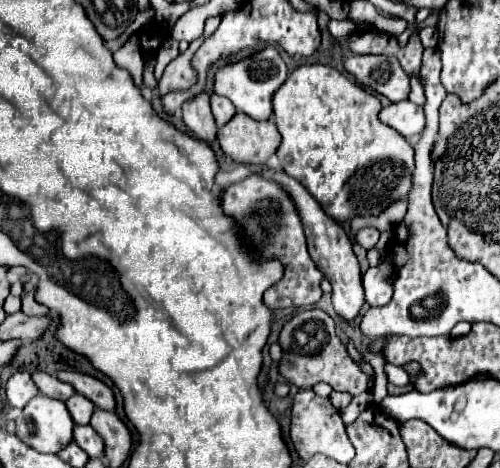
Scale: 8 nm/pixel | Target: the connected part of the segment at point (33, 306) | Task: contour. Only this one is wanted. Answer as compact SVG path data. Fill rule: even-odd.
M27 282L25 290L23 290L23 296L21 296L21 302L23 302L21 312L29 314L29 316L47 316L49 308L39 304L33 296L35 296L35 286L33 286L33 282Z

